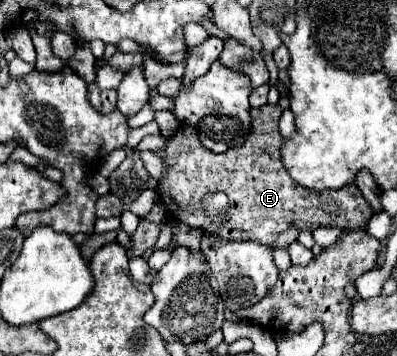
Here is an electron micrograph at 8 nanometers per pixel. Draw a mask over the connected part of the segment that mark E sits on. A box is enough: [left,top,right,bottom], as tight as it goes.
[154,104,374,250]

